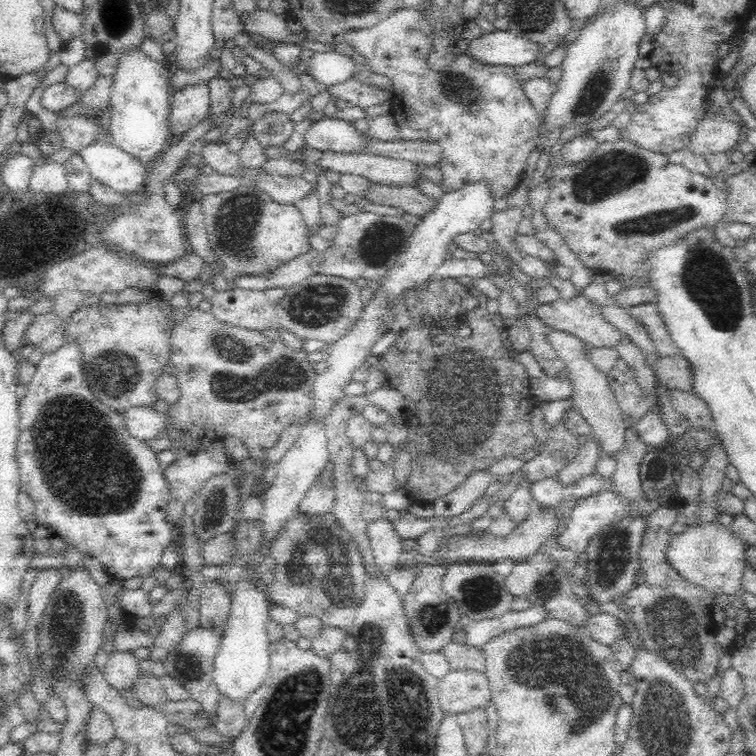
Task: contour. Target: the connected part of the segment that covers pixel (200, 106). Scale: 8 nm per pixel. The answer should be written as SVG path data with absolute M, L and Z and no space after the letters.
M204 82L184 86L171 95L169 134L172 140L203 122L209 107L209 88Z

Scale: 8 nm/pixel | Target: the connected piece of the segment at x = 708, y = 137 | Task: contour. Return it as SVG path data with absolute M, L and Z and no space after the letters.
M723 114L705 116L685 143L685 149L702 156L731 152L743 139L741 126L730 122Z

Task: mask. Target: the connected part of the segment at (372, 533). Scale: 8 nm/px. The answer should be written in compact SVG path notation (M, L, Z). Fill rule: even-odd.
M387 515L370 522L367 525L368 539L372 547L372 555L376 566L387 576L396 566L399 566L402 558L402 538L392 528L391 519Z

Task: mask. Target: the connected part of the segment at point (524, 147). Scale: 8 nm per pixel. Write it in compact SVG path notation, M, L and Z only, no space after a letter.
M404 7L389 17L375 20L369 27L345 32L344 38L366 59L366 66L371 72L390 79L389 113L398 125L398 139L440 140L442 143L442 160L438 167L442 167L440 188L444 193L460 190L462 186L480 179L488 179L495 193L495 201L507 199L522 179L529 155L536 146L539 130L540 116L524 92L525 82L516 73L516 67L483 63L466 51L458 54L447 69L440 72L430 69L428 59L432 33L432 27L418 10Z

